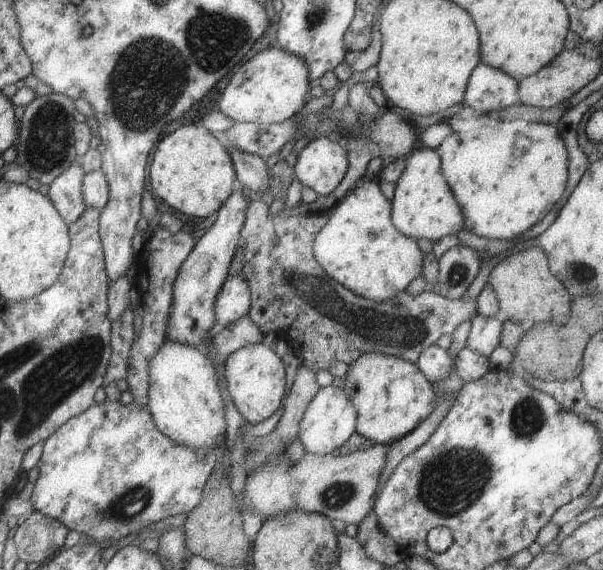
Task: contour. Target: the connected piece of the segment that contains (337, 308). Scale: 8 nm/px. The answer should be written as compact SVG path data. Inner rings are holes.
M250 202L246 206L244 224L240 229L244 258L241 274L250 288L248 316L262 334L275 332L282 346L290 346L299 365L316 373L320 368L326 370L330 362L344 362L350 366L361 354L374 352L392 355L414 364L426 346L435 343L444 334L451 335L460 322L477 314L475 300L464 302L449 299L428 289L422 290L417 296L410 296L404 290L384 302L372 302L344 288L322 270L313 255L314 237L328 222L330 213L331 209L286 218L280 211L276 216L268 218L264 202Z

